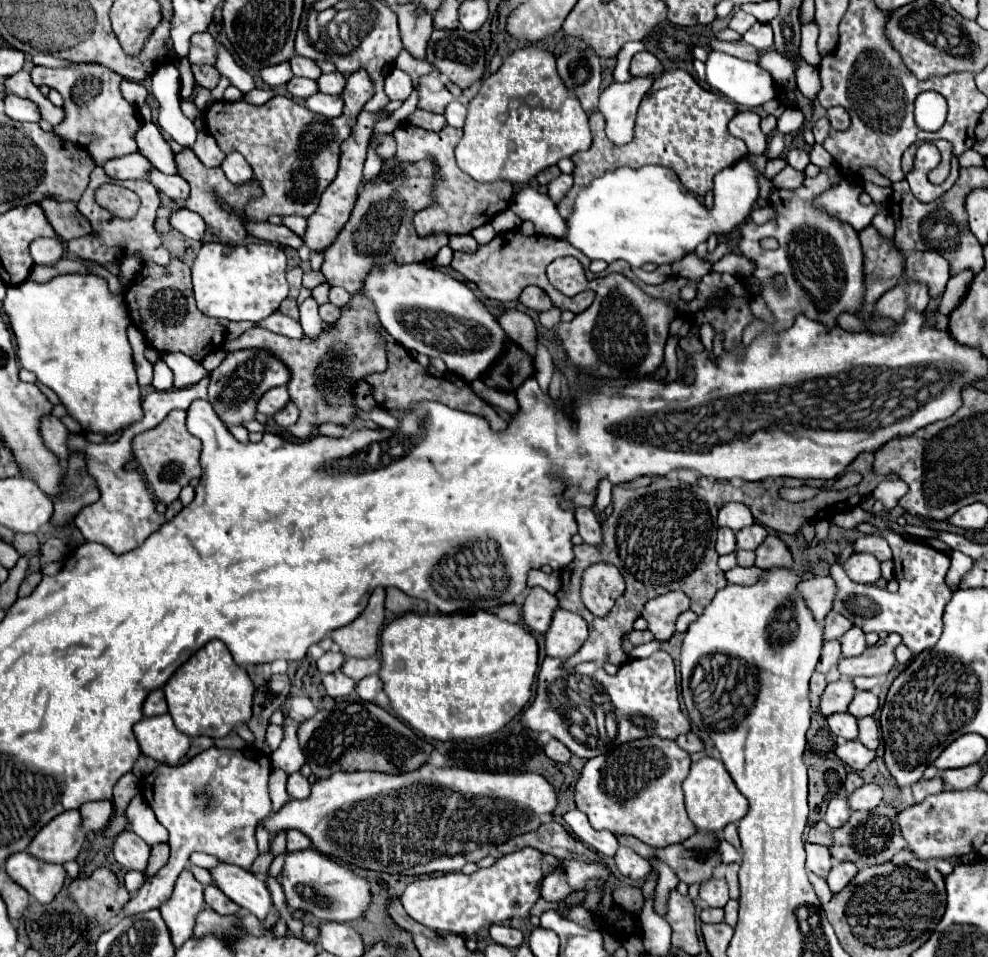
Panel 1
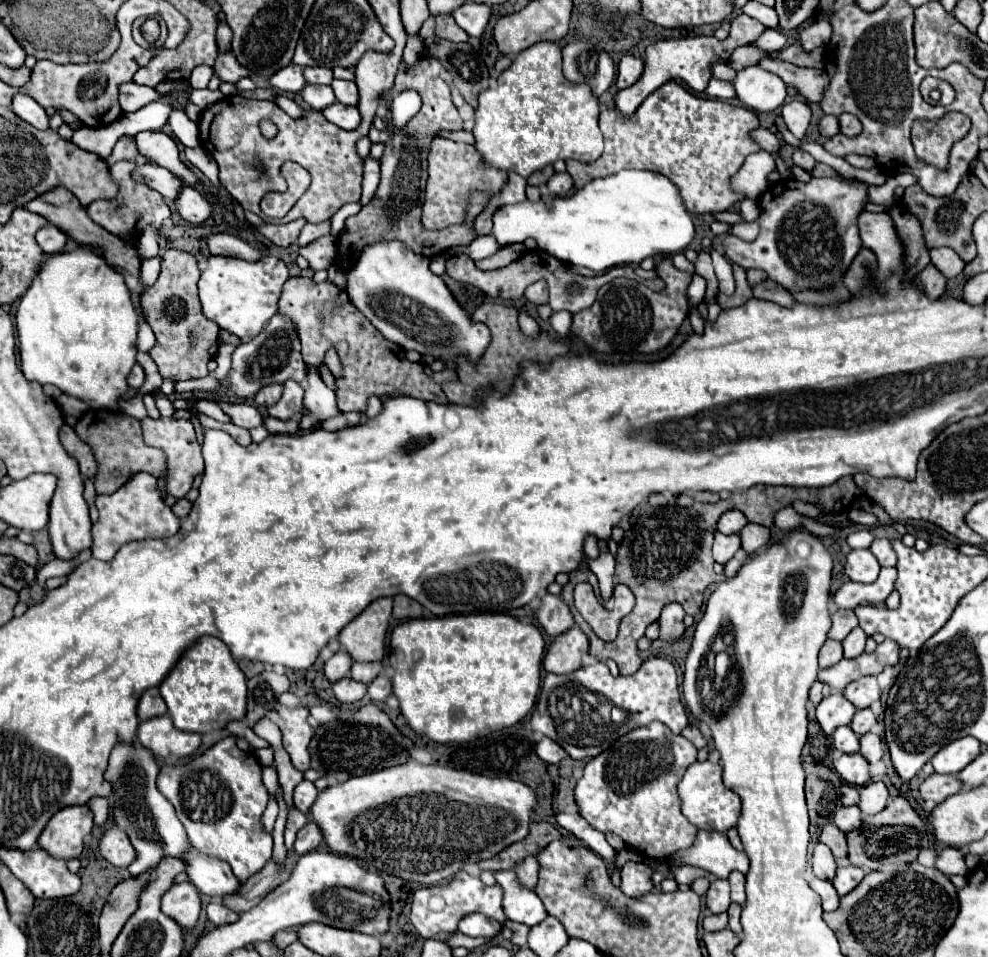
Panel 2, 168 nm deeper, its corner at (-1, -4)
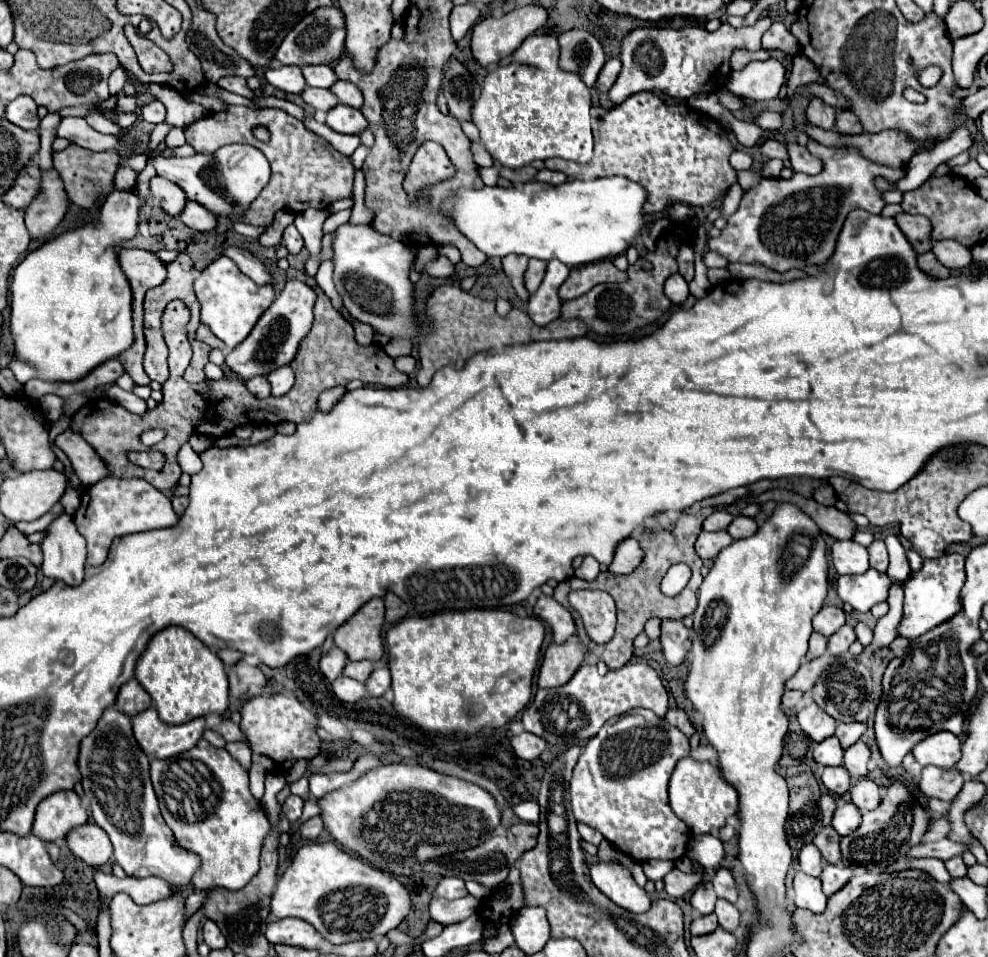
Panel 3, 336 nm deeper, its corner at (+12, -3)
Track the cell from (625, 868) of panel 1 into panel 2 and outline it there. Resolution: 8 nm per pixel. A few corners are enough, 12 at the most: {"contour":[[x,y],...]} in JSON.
{"contour":[[625,862],[621,890],[641,896],[653,888],[653,870],[643,862]]}

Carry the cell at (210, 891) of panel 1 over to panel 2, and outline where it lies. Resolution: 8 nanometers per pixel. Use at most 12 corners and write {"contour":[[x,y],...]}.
{"contour":[[223,902],[207,906],[207,918],[215,926],[237,922],[239,914]]}

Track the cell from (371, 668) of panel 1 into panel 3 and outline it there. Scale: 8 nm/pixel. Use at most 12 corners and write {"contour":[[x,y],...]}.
{"contour":[[350,661],[344,675],[364,683],[370,677],[372,661]]}

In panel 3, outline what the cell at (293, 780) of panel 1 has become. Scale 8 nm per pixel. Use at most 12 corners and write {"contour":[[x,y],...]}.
{"contour":[[298,795],[284,801],[284,815],[296,821],[302,815],[304,801]]}

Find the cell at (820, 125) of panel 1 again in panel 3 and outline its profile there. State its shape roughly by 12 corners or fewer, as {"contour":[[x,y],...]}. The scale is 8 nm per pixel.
{"contour":[[818,97],[810,101],[806,115],[812,125],[834,129],[836,109]]}

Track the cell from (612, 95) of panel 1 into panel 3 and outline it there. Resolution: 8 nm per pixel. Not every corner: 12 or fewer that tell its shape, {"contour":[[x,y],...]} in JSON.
{"contour":[[772,25],[636,27],[610,89],[688,99],[730,77],[736,49],[758,51]]}

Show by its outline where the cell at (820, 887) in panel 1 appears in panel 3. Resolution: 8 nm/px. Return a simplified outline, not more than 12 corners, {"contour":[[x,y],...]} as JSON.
{"contour":[[798,871],[794,877],[796,907],[822,913],[826,895],[820,879]]}

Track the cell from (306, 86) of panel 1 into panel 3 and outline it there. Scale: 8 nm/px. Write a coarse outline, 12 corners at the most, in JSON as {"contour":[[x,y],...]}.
{"contour":[[306,87],[302,99],[320,111],[330,111],[338,99],[328,89]]}

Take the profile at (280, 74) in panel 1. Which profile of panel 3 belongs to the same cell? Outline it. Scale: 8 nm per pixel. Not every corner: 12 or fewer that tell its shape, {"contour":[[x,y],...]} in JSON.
{"contour":[[300,67],[268,69],[266,81],[286,93],[306,87]]}

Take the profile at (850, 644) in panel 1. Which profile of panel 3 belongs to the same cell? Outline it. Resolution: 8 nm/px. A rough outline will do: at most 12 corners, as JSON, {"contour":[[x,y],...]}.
{"contour":[[850,625],[828,637],[828,653],[842,655],[856,641]]}

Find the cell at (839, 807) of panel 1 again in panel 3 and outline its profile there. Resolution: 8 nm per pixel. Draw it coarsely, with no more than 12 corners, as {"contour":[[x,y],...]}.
{"contour":[[848,801],[834,811],[832,827],[840,837],[860,827],[862,813]]}

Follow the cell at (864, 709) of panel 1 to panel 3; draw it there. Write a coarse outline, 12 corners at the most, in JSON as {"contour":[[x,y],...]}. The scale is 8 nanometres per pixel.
{"contour":[[838,723],[834,735],[848,749],[864,735],[864,723]]}

